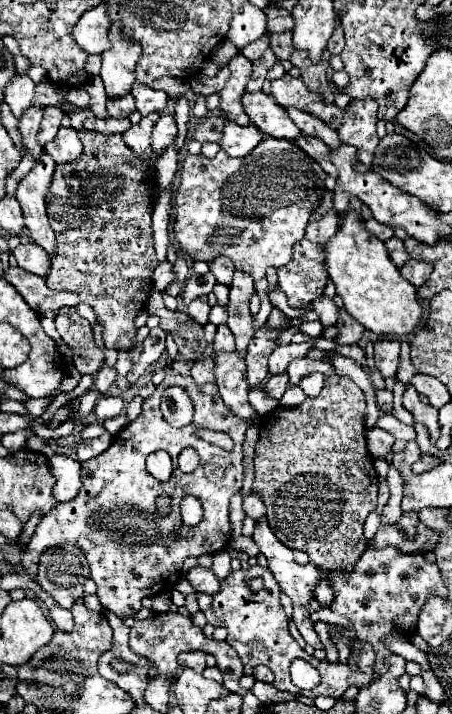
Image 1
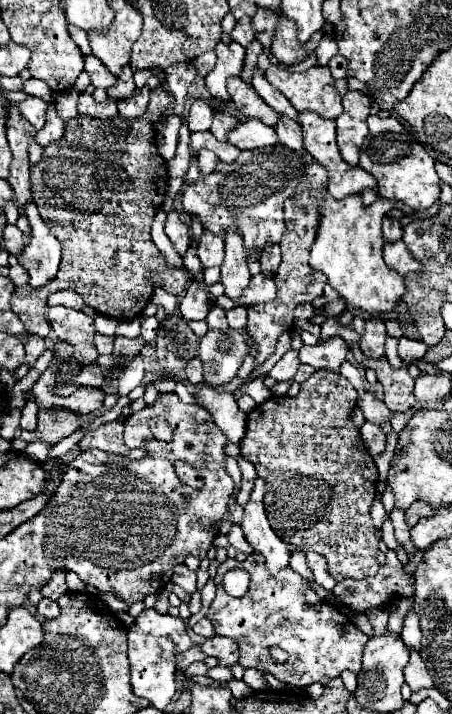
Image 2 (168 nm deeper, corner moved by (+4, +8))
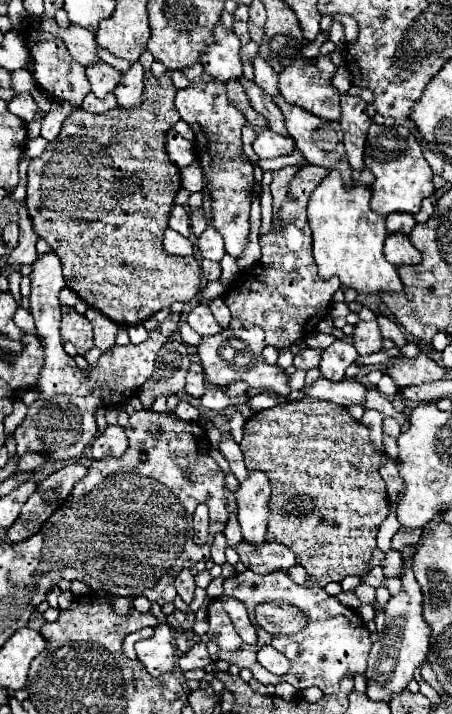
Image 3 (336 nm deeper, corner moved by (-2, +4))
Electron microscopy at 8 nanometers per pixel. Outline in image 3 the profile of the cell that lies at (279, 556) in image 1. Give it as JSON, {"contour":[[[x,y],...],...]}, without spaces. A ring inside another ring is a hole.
{"contour":[[[249,471],[249,477],[239,483],[235,491],[235,501],[239,507],[241,533],[247,543],[259,545],[265,541],[267,531],[267,499],[271,495],[271,485],[265,473]]]}

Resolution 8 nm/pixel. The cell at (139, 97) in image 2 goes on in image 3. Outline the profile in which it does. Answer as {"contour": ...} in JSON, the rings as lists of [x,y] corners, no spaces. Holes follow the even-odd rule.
{"contour":[[[133,63],[129,71],[121,73],[121,85],[115,89],[117,103],[121,107],[135,107],[141,105],[141,95],[143,95],[143,67],[141,63]]]}

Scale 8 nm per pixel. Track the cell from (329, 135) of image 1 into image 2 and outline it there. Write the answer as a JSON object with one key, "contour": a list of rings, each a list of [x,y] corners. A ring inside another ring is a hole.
{"contour":[[[255,69],[253,87],[255,87],[255,91],[261,95],[261,99],[263,99],[269,107],[273,107],[279,115],[287,115],[287,117],[291,117],[291,119],[299,117],[299,113],[297,113],[297,109],[291,105],[291,101],[287,101],[281,91],[277,91],[273,85],[269,85],[259,69]]]}

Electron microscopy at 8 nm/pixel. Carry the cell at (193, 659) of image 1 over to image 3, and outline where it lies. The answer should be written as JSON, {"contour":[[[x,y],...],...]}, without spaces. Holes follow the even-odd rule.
{"contour":[[[201,641],[197,645],[193,645],[187,653],[183,653],[179,657],[179,667],[181,671],[189,671],[189,669],[197,669],[197,667],[205,667],[209,665],[209,653],[207,653],[207,645]]]}

